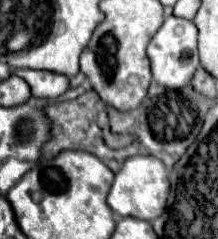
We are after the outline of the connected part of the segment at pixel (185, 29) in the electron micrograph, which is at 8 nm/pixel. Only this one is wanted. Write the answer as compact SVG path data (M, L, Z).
M167 17L161 29L155 33L147 47L147 57L151 61L151 73L153 79L167 87L167 89L183 89L191 83L191 77L195 69L199 67L199 57L197 57L197 29L191 21L179 19L179 17Z

